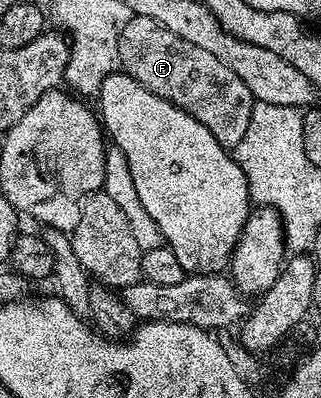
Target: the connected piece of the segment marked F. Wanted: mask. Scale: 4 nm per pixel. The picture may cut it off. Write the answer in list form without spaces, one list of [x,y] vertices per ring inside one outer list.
[[[132,17],[127,27],[123,27],[117,59],[131,79],[203,123],[224,149],[236,150],[251,121],[255,102],[251,91],[247,91],[247,83],[243,83],[227,63],[219,63],[211,51],[203,51],[203,47],[195,47],[195,43],[187,43],[187,39],[179,39],[175,31],[167,31],[167,27],[159,27],[155,19],[146,17]]]

